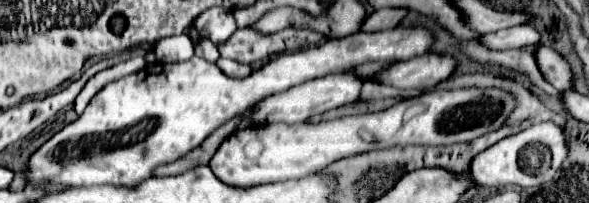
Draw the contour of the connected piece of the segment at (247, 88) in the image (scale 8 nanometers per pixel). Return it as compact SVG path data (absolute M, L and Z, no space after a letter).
M387 29L379 33L355 33L343 39L327 39L325 43L309 49L301 49L295 53L283 53L271 59L261 69L253 71L245 79L227 77L217 63L209 63L197 55L181 63L155 63L147 65L141 71L127 75L119 81L107 83L87 105L81 117L67 123L61 131L57 131L49 141L45 141L27 161L25 179L31 187L47 187L47 185L63 185L63 187L91 187L91 185L121 185L135 187L141 181L149 179L159 165L177 161L187 155L191 149L199 147L215 129L235 119L257 101L267 95L287 91L303 81L311 81L315 77L323 77L327 73L355 73L357 65L367 61L407 61L411 57L419 57L427 53L433 43L433 35L427 29Z

